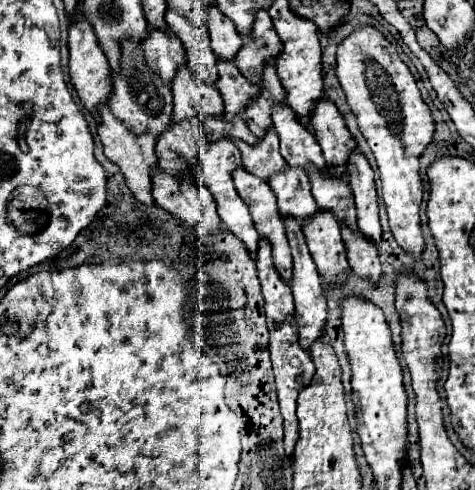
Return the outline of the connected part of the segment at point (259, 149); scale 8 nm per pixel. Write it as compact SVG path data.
M269 129L265 139L257 145L245 145L243 141L235 141L235 145L243 155L243 167L263 181L269 181L273 173L279 173L287 167L279 153L279 137L275 129Z

